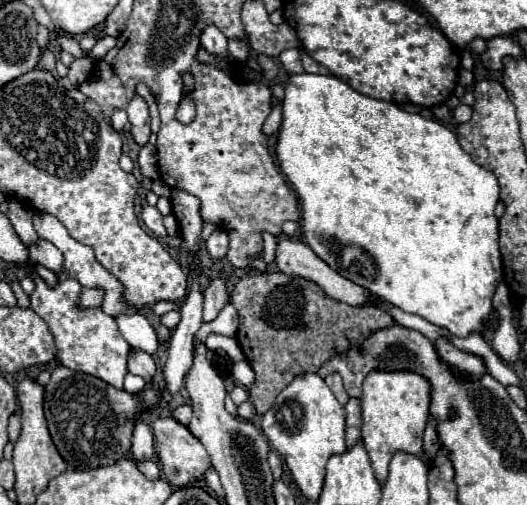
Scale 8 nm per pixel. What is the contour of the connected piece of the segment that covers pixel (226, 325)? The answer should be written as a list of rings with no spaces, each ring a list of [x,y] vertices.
[[[226,304],[224,310],[218,314],[218,318],[214,322],[208,322],[208,324],[202,324],[200,330],[194,334],[194,346],[198,342],[206,342],[206,336],[208,334],[214,334],[214,332],[222,332],[222,336],[236,336],[236,328],[238,328],[238,316],[236,316],[236,310],[232,304]]]

